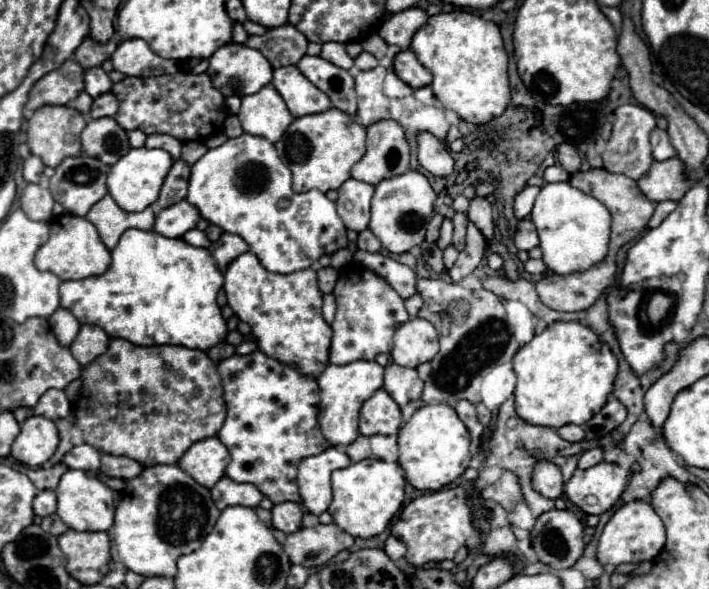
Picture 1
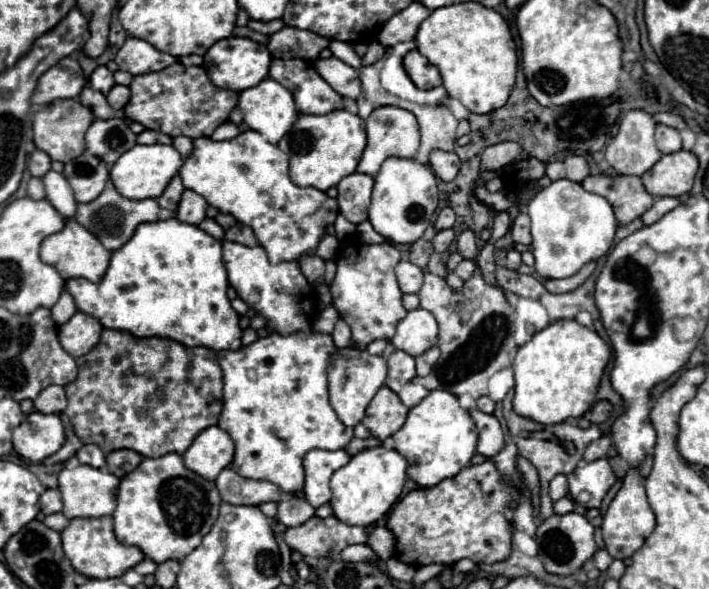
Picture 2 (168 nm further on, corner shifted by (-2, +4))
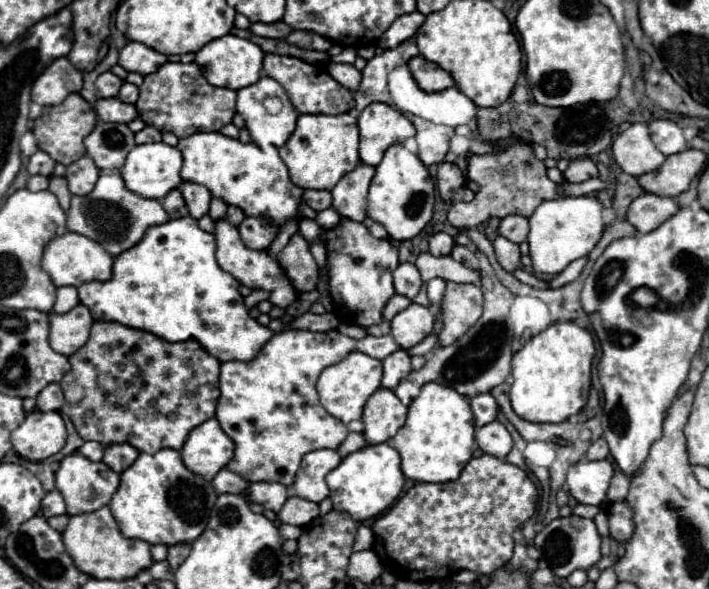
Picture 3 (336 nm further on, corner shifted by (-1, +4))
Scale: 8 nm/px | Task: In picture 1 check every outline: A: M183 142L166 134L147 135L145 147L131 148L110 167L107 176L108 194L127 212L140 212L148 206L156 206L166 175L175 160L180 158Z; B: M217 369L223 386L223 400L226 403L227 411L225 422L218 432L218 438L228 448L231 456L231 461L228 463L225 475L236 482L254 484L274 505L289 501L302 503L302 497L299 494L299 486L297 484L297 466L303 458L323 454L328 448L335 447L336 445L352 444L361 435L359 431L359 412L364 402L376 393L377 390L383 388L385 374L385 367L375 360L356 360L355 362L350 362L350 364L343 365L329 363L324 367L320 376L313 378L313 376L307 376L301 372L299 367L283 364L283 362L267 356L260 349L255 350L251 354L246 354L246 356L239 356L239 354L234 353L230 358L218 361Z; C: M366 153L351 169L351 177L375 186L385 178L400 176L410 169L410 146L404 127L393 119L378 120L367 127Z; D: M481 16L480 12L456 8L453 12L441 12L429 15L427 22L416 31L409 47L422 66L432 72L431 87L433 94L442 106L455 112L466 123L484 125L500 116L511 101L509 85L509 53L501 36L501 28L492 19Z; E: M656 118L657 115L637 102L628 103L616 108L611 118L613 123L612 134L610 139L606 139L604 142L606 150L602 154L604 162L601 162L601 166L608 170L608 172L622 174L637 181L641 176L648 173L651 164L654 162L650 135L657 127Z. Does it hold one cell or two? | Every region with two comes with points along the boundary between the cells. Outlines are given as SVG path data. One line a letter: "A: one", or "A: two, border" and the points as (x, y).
A: two, border (144, 147), (165, 149), (174, 160)
B: two, border (317, 378), (320, 399), (317, 422), (321, 433), (333, 446)
C: one
D: one
E: one

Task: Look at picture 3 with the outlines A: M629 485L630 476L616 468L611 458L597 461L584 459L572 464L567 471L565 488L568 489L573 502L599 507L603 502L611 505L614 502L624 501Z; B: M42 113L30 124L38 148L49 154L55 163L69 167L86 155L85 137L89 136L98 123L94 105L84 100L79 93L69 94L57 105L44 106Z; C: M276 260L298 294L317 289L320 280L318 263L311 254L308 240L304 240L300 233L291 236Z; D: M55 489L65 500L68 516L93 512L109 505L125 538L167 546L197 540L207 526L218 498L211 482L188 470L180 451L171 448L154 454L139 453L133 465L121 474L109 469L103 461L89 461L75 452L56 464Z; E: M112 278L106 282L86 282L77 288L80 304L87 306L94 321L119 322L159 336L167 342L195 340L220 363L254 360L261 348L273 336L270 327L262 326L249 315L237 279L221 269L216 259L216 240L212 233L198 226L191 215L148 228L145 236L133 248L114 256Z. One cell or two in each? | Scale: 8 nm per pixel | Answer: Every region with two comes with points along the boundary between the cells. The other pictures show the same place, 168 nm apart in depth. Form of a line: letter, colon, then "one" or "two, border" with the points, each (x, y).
A: two, border (616, 468), (606, 489), (604, 501)
B: one
C: one
D: two, border (120, 474), (119, 483), (108, 504)
E: one

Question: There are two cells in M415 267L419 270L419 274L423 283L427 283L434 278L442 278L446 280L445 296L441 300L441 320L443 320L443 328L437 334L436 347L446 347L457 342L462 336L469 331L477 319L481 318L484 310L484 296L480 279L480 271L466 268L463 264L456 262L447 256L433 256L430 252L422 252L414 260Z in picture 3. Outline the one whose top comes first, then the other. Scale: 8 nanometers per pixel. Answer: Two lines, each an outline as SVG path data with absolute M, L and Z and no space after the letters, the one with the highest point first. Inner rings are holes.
M428 251L422 252L414 260L414 263L419 270L423 283L434 278L442 278L456 283L481 285L480 271L466 268L463 264L453 260L451 255L438 257L431 255Z
M452 281L446 283L445 296L439 306L443 328L437 334L436 347L446 347L457 342L477 323L484 310L480 286Z

